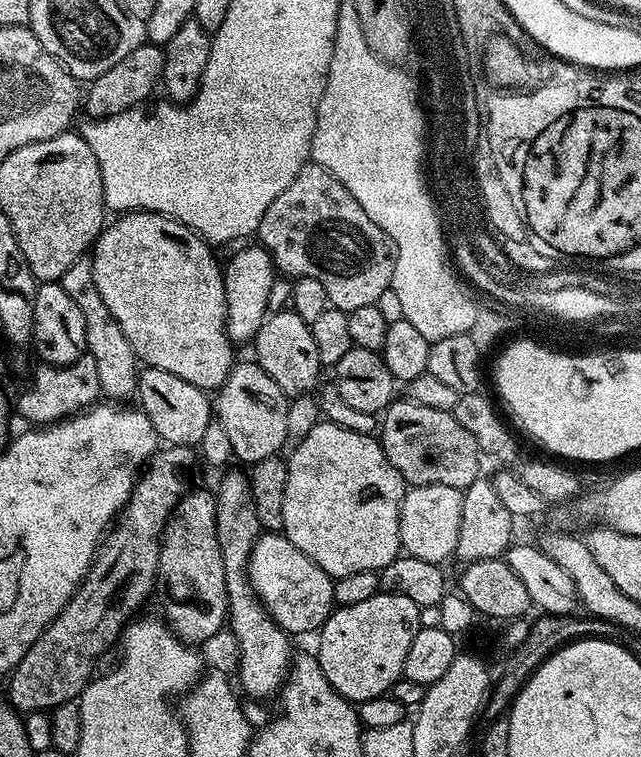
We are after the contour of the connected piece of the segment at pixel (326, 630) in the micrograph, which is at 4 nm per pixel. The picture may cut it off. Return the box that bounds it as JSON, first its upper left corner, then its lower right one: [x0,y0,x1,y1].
[314,591,422,706]

